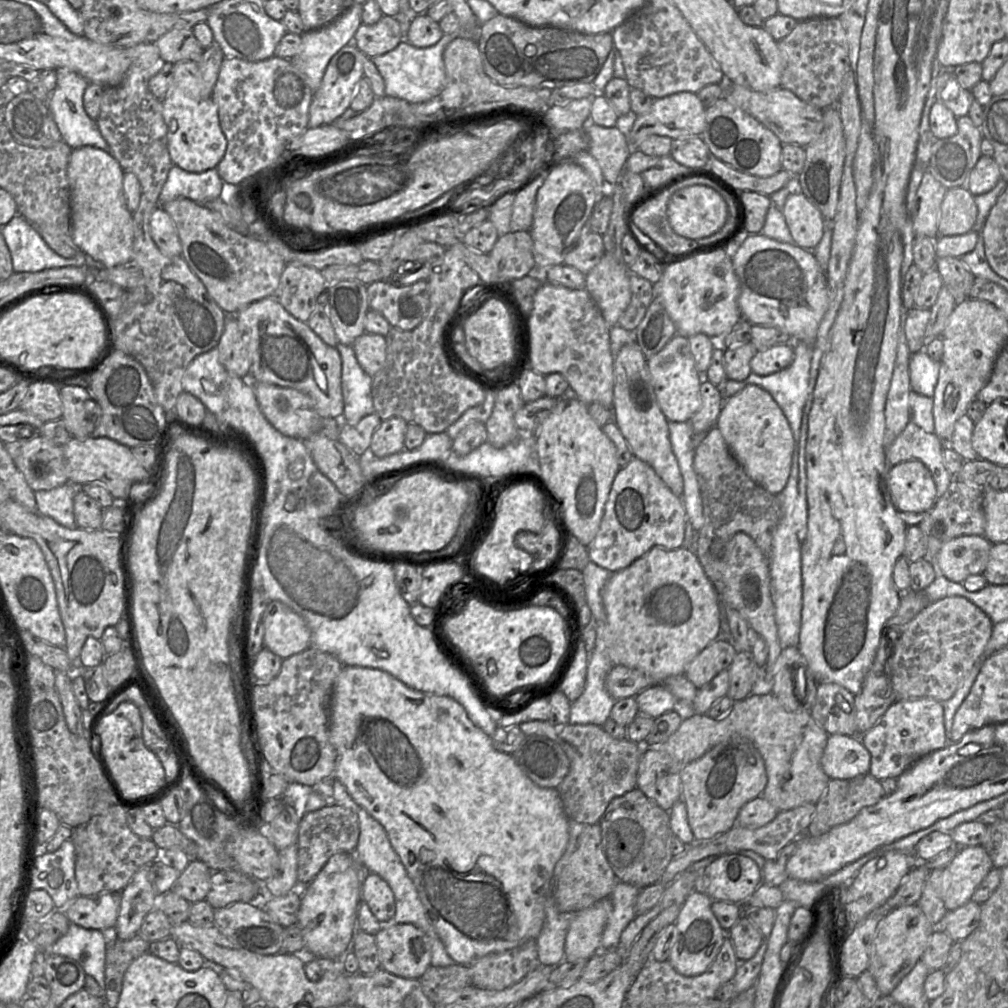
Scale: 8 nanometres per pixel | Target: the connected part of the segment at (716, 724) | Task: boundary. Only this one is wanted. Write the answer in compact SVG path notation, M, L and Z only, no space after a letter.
M751 693L745 699L734 702L730 711L720 719L713 719L707 714L687 713L679 728L665 742L648 748L664 750L685 766L733 735L751 740L761 754L767 774L762 797L778 811L816 804L826 791L830 778L821 767L821 758L829 735L808 711L786 710L773 693Z

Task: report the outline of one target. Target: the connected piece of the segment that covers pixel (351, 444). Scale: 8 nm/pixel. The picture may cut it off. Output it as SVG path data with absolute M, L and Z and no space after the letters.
M372 413L363 417L356 425L342 424L339 441L352 453L360 456L369 449L372 435L381 421L378 414Z

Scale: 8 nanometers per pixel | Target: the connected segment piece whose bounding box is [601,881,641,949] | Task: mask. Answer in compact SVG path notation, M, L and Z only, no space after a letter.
M622 881L613 888L609 895L613 907L601 936L603 948L617 948L622 931L636 916L635 903L640 890Z

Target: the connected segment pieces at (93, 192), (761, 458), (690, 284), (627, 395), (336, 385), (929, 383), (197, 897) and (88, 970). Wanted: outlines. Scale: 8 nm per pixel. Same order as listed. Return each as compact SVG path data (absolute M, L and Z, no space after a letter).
M83 146L72 150L67 166L67 176L70 190L72 239L76 246L93 260L105 268L123 265L132 260L133 253L133 217L128 210L124 192L124 170L106 151L93 146Z
M747 385L725 400L716 426L745 473L771 494L779 494L790 475L794 439L786 416L769 392Z
M722 249L664 267L661 279L653 285L653 297L661 296L677 332L686 337L699 333L712 339L723 337L743 319L738 305L739 293L740 283L730 251Z
M637 342L624 345L614 358L613 420L626 439L633 456L650 465L669 489L683 495L683 476L670 442L668 420L652 385L647 359Z
M266 297L249 304L236 313L236 319L247 336L250 368L245 377L253 386L258 382L296 389L309 395L322 417L342 421L344 400L342 394L342 361L336 347L326 344L308 325L291 315L275 297Z
M924 350L912 354L909 360L911 391L932 397L939 370L940 361L931 359Z
M191 859L180 873L171 891L190 903L204 900L211 887L211 869L198 859Z
M70 923L68 932L64 936L59 938L50 947L45 948L45 949L39 949L39 950L44 950L46 952L47 956L48 955L59 955L59 956L64 956L64 957L71 958L71 959L77 961L82 966L82 968L84 969L86 975L93 977L97 981L100 988L105 991L105 966L106 966L107 933L110 933L110 932L103 932L101 930L96 930L96 929L85 929L83 927L78 926L75 923Z

